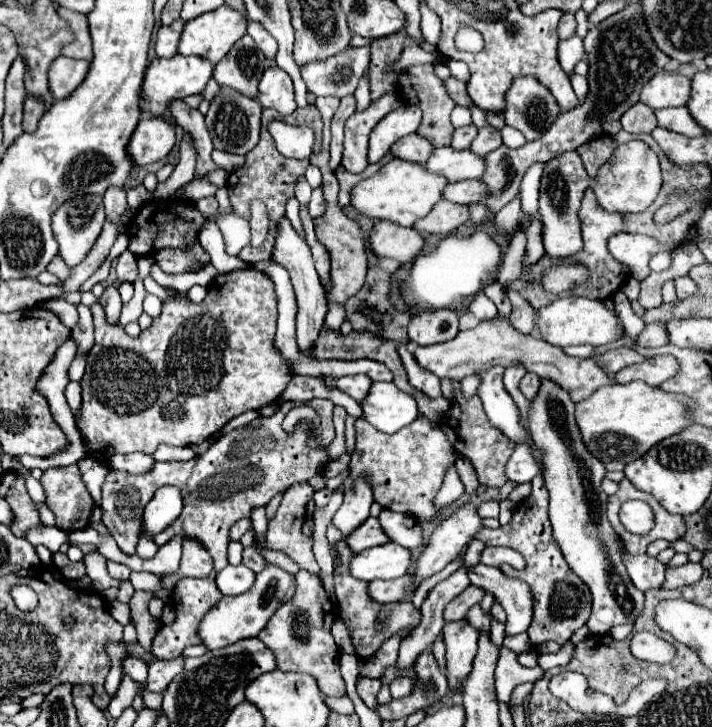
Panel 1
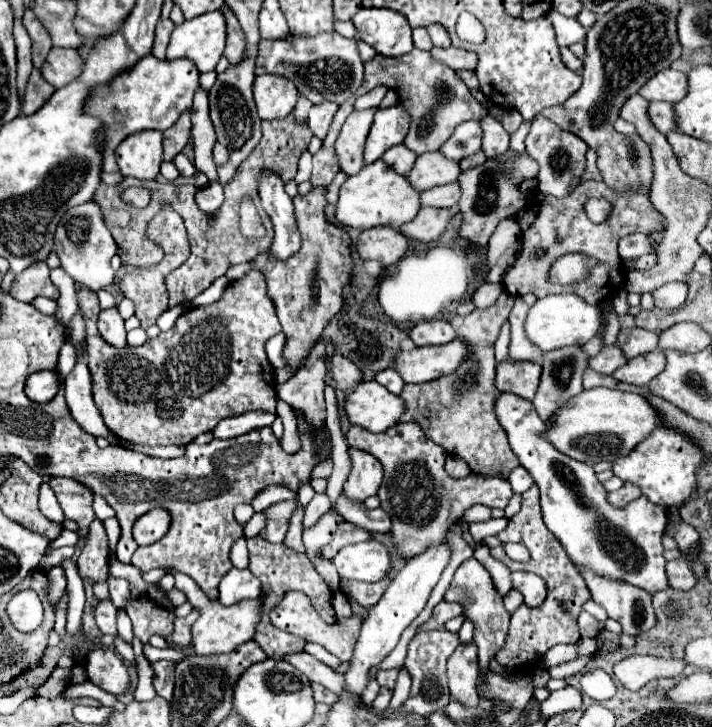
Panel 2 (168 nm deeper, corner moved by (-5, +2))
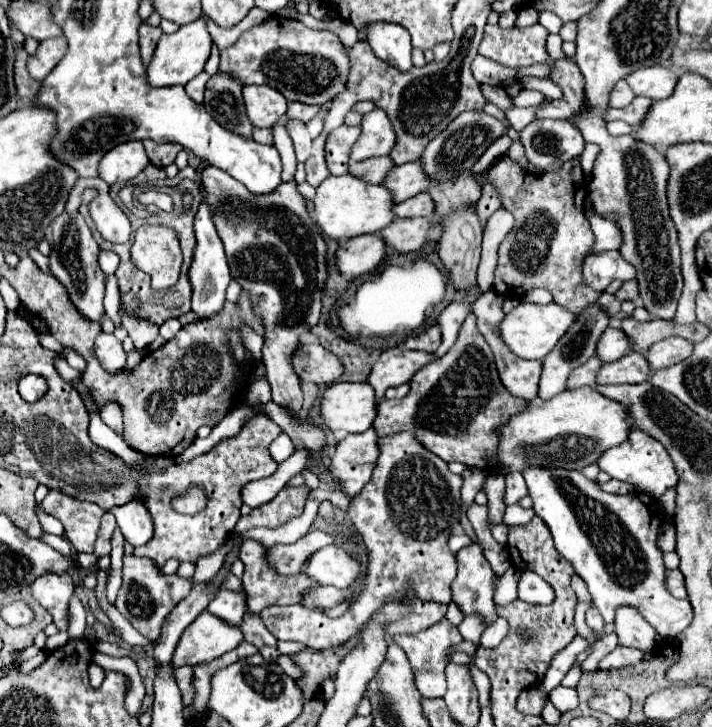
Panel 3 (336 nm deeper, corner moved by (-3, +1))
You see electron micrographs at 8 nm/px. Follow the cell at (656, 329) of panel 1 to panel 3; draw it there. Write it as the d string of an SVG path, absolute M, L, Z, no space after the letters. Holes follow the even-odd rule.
M608 327L604 331L604 335L600 337L598 347L596 347L596 355L600 355L600 359L604 359L604 363L618 361L624 355L628 355L630 351L632 351L630 337L622 329L612 329L612 327Z

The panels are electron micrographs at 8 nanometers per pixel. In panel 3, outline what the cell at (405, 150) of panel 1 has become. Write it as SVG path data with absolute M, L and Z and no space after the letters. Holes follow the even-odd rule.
M386 155L386 157L366 159L360 163L350 163L348 173L356 175L360 179L368 179L368 183L382 183L392 167L394 167L394 161L390 155Z

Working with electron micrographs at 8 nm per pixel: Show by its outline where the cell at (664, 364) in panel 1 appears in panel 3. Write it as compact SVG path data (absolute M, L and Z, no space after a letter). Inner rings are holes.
M632 351L630 355L624 355L624 359L608 363L600 369L600 375L596 377L602 385L616 385L616 383L644 383L648 381L650 365L642 353Z

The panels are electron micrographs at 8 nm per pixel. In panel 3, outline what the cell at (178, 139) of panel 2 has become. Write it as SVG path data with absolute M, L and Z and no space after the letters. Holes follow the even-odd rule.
M144 139L144 147L148 151L150 163L156 167L166 167L170 163L174 163L176 155L182 151L182 147L178 143L164 143L164 145L156 145L148 139Z

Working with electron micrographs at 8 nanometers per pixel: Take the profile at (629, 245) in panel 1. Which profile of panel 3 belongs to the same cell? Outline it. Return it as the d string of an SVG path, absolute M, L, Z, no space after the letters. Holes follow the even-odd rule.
M588 205L586 217L588 217L590 227L594 231L594 237L596 237L592 253L618 249L622 245L622 229L620 229L620 225L614 219L600 215L592 205Z

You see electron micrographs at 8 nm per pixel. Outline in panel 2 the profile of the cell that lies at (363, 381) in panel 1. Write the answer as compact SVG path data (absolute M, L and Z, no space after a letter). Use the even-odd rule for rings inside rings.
M334 352L332 358L326 358L326 384L334 390L352 390L358 382L362 382L360 368L348 360L346 356Z

